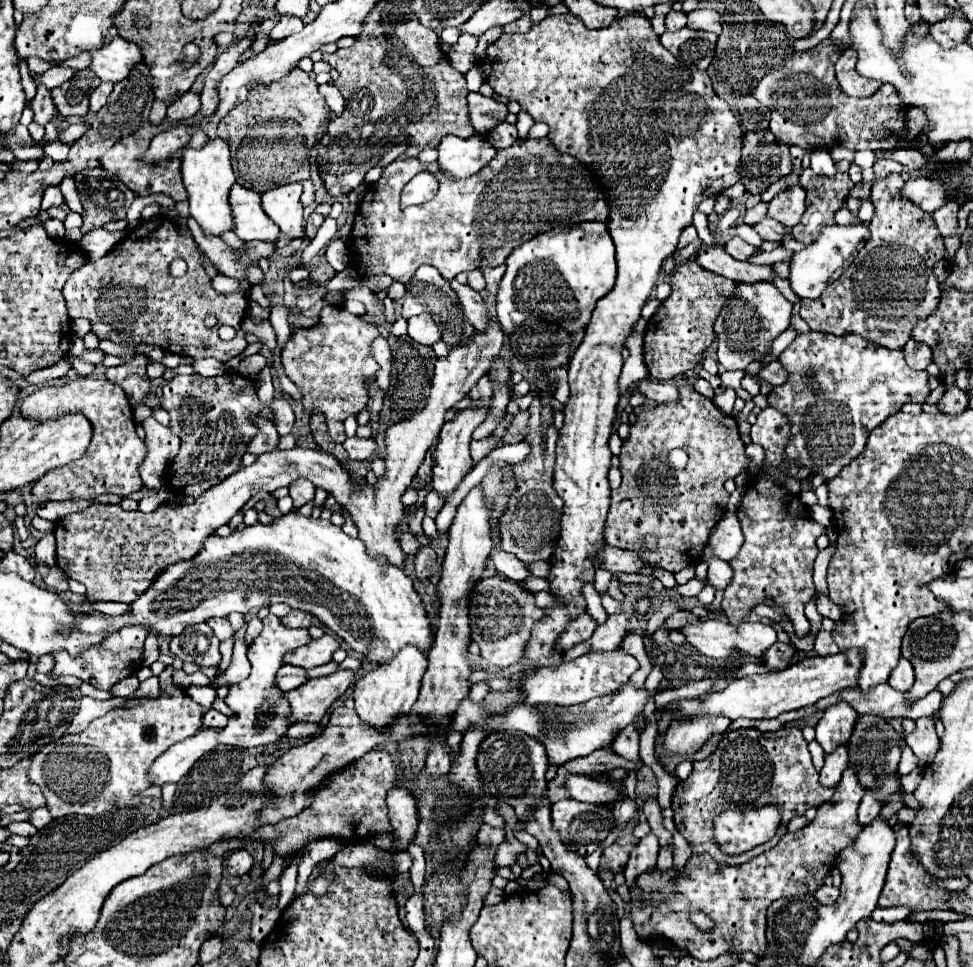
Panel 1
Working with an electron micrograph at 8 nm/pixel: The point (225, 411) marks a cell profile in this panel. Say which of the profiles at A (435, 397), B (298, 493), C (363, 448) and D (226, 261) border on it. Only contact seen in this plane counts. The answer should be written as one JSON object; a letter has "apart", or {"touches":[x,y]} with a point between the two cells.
{"A":{"touches":[217,483]},"B":"apart","C":"apart","D":"apart"}

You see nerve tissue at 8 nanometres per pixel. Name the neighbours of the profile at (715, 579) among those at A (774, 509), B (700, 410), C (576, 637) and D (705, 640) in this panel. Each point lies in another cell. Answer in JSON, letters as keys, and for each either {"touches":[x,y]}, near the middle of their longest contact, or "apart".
{"A":{"touches":[732,575]},"B":{"touches":[702,550]},"C":"apart","D":"apart"}

